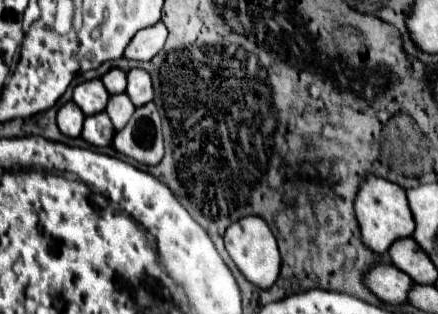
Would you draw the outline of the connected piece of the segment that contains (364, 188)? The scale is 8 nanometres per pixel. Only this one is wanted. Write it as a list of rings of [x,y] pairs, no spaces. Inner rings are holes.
[[[367,176],[359,188],[359,194],[355,200],[355,212],[359,218],[359,228],[361,228],[365,246],[373,248],[375,252],[385,254],[395,240],[411,236],[415,232],[415,218],[411,214],[407,194],[399,184],[393,184],[389,180]]]

